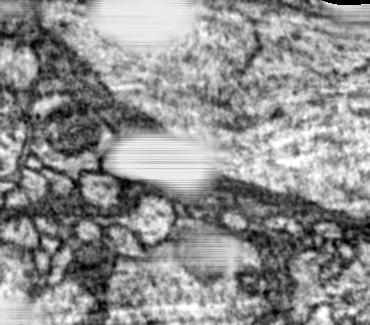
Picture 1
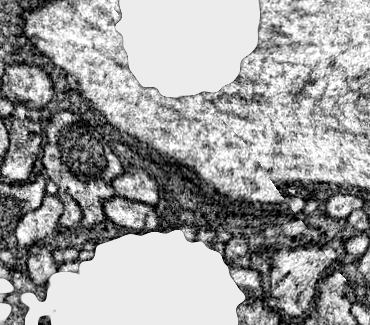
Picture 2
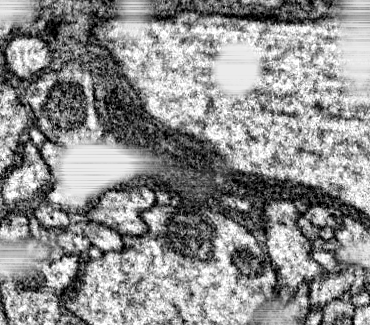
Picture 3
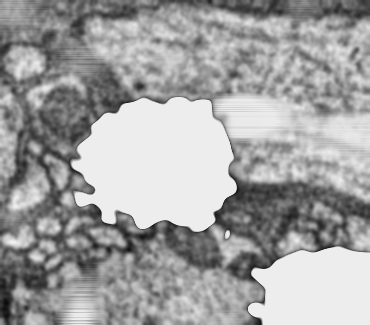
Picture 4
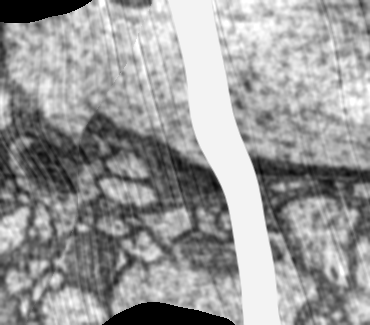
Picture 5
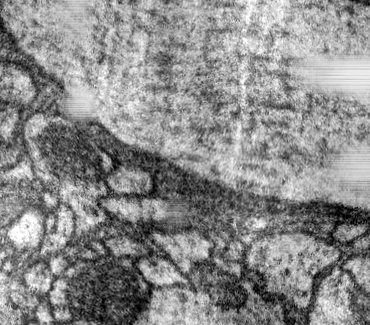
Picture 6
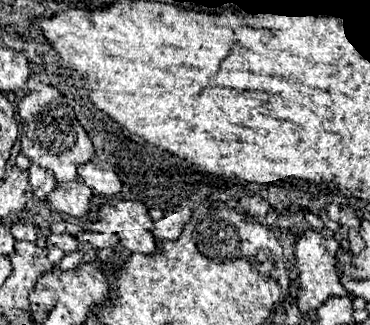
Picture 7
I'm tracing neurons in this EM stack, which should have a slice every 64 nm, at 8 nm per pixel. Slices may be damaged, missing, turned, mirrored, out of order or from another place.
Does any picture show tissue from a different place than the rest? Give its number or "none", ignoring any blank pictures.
none

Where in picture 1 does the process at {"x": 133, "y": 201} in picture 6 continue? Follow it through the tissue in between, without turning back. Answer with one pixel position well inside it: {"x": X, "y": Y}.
{"x": 100, "y": 190}

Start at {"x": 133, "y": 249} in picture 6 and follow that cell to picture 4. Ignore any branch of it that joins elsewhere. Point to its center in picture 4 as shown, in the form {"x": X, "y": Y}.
{"x": 80, "y": 242}

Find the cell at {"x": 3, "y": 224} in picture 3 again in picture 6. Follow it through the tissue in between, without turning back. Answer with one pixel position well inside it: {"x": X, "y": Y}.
{"x": 38, "y": 279}

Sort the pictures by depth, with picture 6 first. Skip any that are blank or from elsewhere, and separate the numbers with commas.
6, 5, 2, 1, 7, 4, 3

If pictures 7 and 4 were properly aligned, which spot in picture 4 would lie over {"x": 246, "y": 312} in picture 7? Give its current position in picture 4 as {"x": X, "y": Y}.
{"x": 232, "y": 315}

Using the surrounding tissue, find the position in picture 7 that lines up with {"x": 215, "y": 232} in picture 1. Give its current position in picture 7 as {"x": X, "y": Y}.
{"x": 233, "y": 222}

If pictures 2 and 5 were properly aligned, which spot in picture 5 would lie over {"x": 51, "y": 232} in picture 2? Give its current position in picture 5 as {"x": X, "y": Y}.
{"x": 26, "y": 234}

